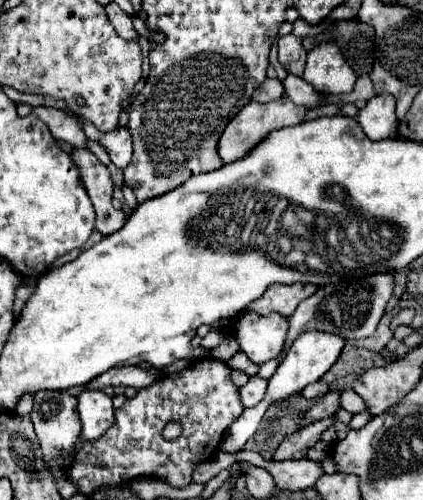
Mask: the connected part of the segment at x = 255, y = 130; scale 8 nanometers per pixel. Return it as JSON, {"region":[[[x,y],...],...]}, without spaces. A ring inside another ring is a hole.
{"region":[[[281,97],[277,101],[271,101],[271,103],[257,103],[257,101],[247,103],[237,113],[237,117],[233,117],[233,121],[225,127],[225,131],[223,131],[223,135],[221,135],[219,143],[217,143],[217,151],[219,151],[221,161],[231,163],[231,161],[237,161],[237,159],[245,157],[249,153],[249,149],[253,149],[261,139],[267,137],[267,133],[271,133],[273,129],[281,129],[281,127],[287,127],[287,125],[301,123],[305,113],[307,113],[307,109],[297,107],[287,97]]]}

